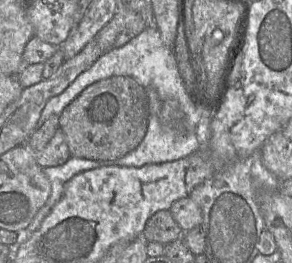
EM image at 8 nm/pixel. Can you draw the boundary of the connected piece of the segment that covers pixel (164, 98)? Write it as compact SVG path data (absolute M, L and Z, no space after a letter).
M156 26L146 27L143 32L134 37L124 46L103 53L90 68L82 72L61 94L48 100L40 114L37 127L40 127L50 116L60 116L64 108L66 108L75 98L77 98L77 96L79 96L80 93L88 86L113 76L129 76L136 80L147 93L149 99L149 124L144 139L137 148L116 160L88 160L70 157L63 165L43 168L44 173L51 184L51 194L43 207L37 212L29 226L24 231L17 232L20 234L20 240L22 236L30 236L40 227L43 220L48 216L52 208L60 200L63 194L64 185L75 175L103 166L141 167L147 164L172 162L185 158L196 152L199 147L206 147L208 144L211 136L211 120L214 113L204 110L201 107L197 107L192 102L180 75L173 49L164 44L161 34Z

